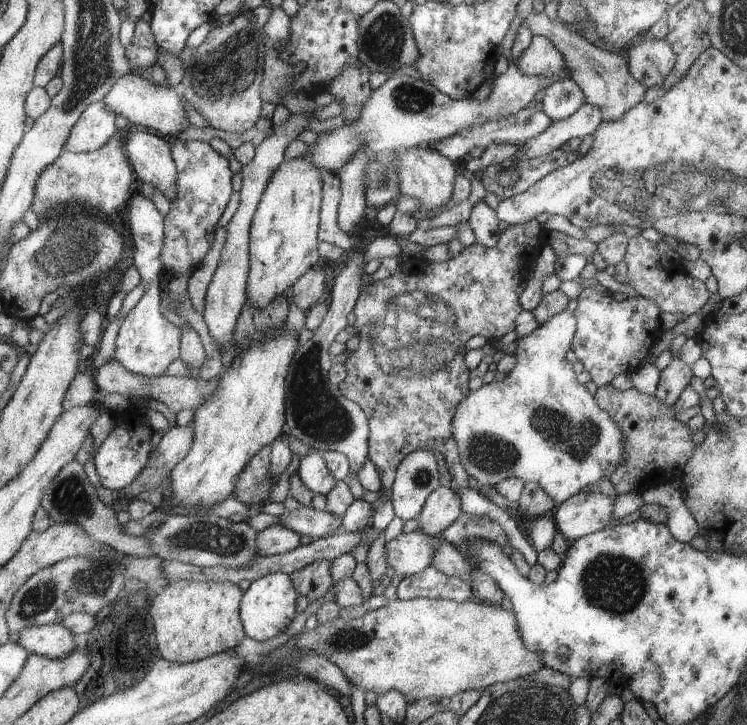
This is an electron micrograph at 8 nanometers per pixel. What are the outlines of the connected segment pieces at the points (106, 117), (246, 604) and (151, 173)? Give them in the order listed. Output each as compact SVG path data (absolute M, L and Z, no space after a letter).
M102 100L92 103L82 118L75 124L67 140L66 150L70 152L92 152L102 148L116 136L118 128L114 124L114 112Z
M281 572L268 574L251 582L250 587L244 592L242 606L240 607L240 616L248 638L262 642L285 632L296 618L297 592L291 576Z
M129 129L125 133L123 147L140 180L150 182L169 201L174 200L178 171L172 160L170 146L164 138L150 132Z

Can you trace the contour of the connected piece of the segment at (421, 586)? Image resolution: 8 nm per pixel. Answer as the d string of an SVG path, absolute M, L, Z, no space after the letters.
M432 566L418 575L405 576L397 587L397 596L403 601L423 598L448 599L459 603L473 598L468 580L446 576L440 569Z

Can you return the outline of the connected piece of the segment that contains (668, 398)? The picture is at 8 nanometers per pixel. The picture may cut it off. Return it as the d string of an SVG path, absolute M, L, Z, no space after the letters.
M680 357L670 361L670 364L660 372L660 384L655 397L667 405L673 405L680 393L690 385L692 380L692 367Z

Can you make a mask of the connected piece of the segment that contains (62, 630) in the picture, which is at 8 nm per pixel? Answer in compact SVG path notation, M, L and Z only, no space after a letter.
M63 623L24 628L18 643L30 654L37 654L52 660L62 660L70 656L72 654L70 650L76 646L74 636Z

